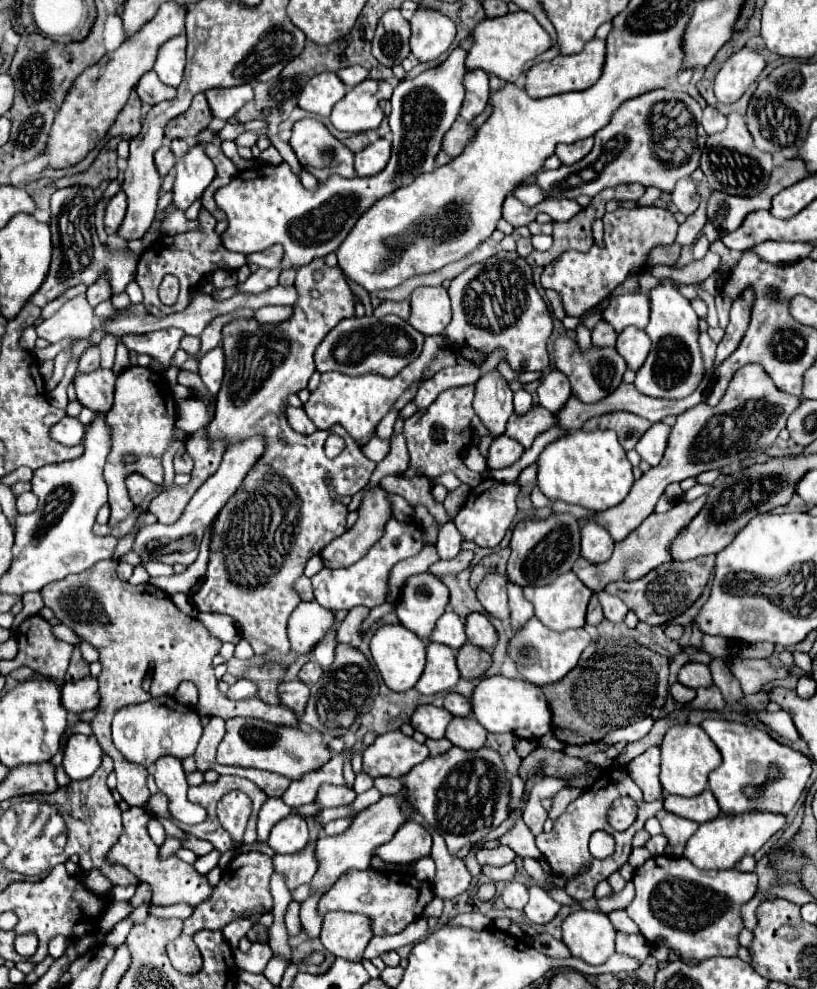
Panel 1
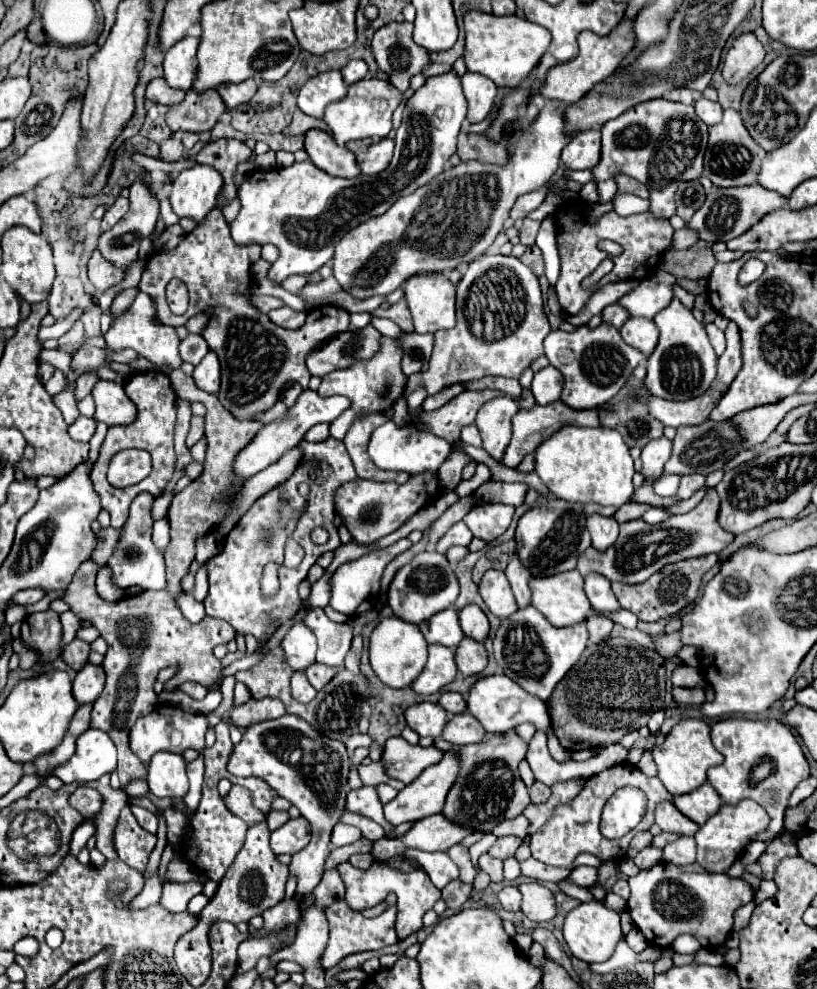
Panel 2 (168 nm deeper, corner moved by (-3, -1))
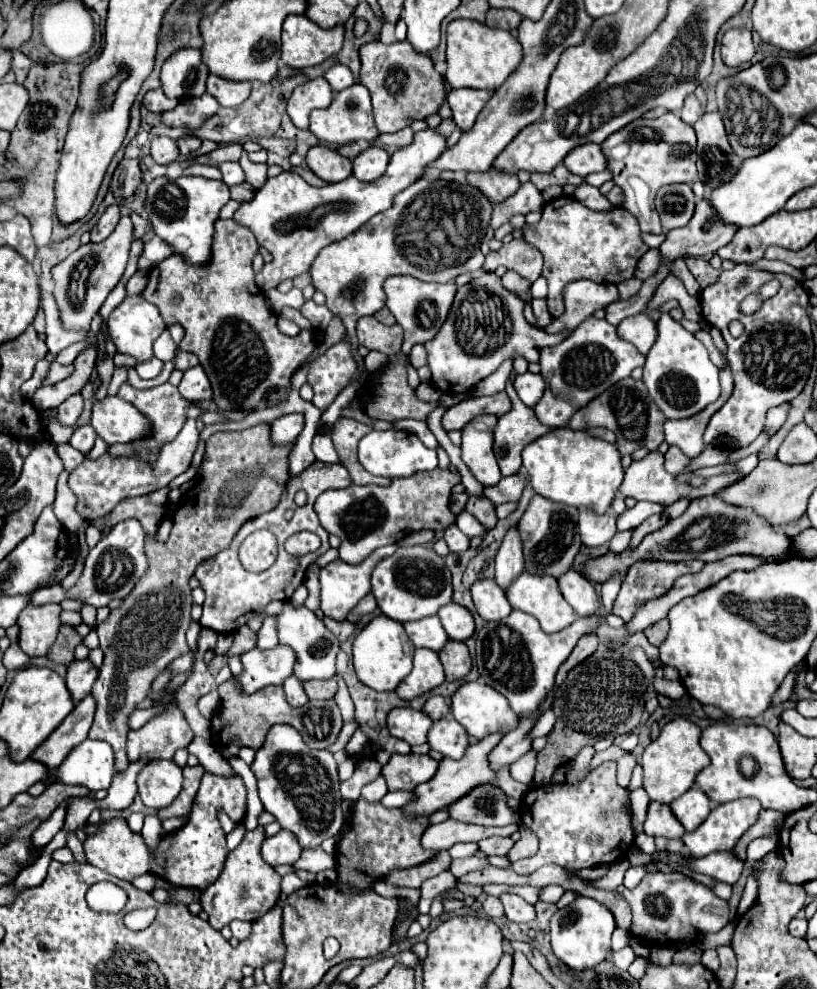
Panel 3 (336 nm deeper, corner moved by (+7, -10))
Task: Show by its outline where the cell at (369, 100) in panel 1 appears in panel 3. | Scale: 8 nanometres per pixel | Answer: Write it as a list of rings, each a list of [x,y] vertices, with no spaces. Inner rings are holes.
[[[361,83],[351,85],[349,89],[343,89],[339,93],[335,93],[333,103],[327,109],[315,109],[311,113],[311,125],[309,131],[323,143],[329,145],[347,145],[353,141],[369,141],[375,143],[379,137],[379,129],[375,127],[375,119],[373,119],[373,109],[371,109],[371,95],[367,91],[367,87],[363,87]]]

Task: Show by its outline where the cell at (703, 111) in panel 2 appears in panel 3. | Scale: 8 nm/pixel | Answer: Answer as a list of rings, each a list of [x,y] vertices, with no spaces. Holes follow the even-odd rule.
[[[689,95],[687,99],[685,99],[685,105],[683,105],[683,109],[681,109],[681,119],[685,121],[685,123],[689,123],[689,125],[695,125],[701,117],[703,117],[703,107],[701,107],[701,103],[697,101],[697,97],[695,95]]]

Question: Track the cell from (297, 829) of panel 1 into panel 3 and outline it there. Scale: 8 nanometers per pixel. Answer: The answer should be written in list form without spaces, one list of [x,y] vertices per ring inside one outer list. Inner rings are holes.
[[[281,829],[277,835],[267,837],[267,839],[263,841],[261,857],[263,857],[269,865],[273,865],[273,867],[277,867],[277,865],[281,865],[281,863],[293,865],[293,863],[299,859],[301,851],[303,851],[303,849],[301,849],[301,845],[297,843],[295,835],[291,835],[291,831],[287,831],[287,829]]]

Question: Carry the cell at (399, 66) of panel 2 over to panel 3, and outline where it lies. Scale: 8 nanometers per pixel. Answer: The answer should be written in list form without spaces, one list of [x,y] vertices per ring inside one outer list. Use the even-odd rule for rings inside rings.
[[[381,41],[365,43],[361,55],[361,83],[373,99],[375,125],[381,133],[395,133],[407,125],[405,119],[425,119],[437,113],[443,103],[443,77],[435,71],[429,55],[413,51],[407,41],[385,45]]]

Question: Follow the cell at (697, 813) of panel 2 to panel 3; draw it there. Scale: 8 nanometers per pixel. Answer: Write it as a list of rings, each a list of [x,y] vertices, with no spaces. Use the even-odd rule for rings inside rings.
[[[693,785],[683,797],[671,803],[671,811],[687,831],[695,831],[711,813],[711,801],[697,785]]]

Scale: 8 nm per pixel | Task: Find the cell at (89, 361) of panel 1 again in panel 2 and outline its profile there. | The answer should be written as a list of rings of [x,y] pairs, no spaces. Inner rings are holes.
[[[83,374],[83,376],[75,382],[75,400],[77,400],[77,402],[83,400],[83,398],[93,390],[95,382],[97,382],[97,378],[95,378],[93,374]]]

